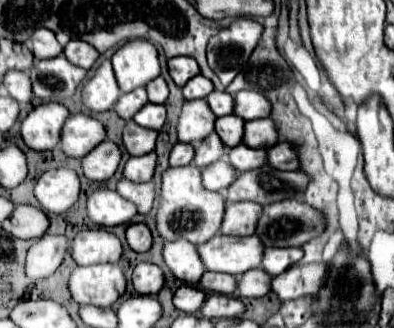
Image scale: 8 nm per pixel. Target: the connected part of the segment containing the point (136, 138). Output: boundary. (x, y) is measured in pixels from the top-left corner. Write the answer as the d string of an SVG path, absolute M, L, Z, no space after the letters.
M126 122L124 130L122 130L122 142L124 142L124 148L128 150L128 154L132 156L142 156L142 154L148 154L154 150L156 146L156 136L158 132L156 130L148 130L148 128L142 128L138 126L136 122Z

